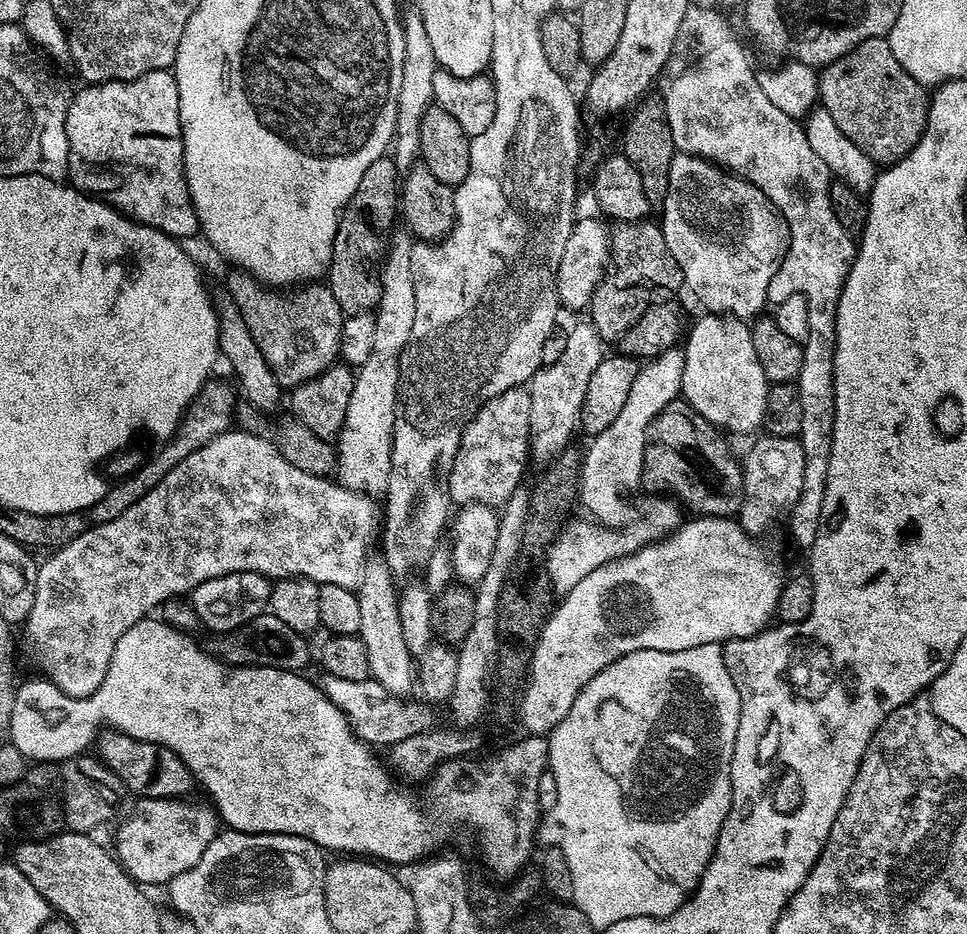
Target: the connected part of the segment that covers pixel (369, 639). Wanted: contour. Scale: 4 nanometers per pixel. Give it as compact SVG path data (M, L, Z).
M372 558L365 563L364 573L355 589L358 611L362 617L358 621L360 627L358 635L362 646L366 646L366 658L371 679L377 680L390 695L404 698L409 695L407 692L413 691L414 688L414 658L406 650L406 642L402 639L402 622L398 622L398 592L395 586L393 588L392 583L394 583L394 578L388 567L385 566L383 559Z

